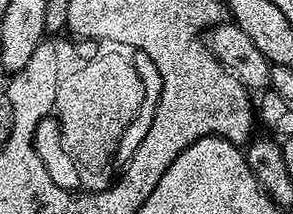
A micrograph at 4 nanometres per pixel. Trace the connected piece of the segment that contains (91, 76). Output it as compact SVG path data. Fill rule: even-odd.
M80 39L77 45L63 42L55 48L55 112L59 115L59 140L63 143L63 148L67 151L70 163L77 170L83 171L83 183L80 185L85 192L104 192L111 187L119 178L119 173L127 167L128 162L133 158L137 146L141 146L141 138L149 134L149 126L155 117L155 107L159 105L159 95L163 89L161 74L157 66L137 46L125 46L125 42L113 42L112 40L88 40Z

